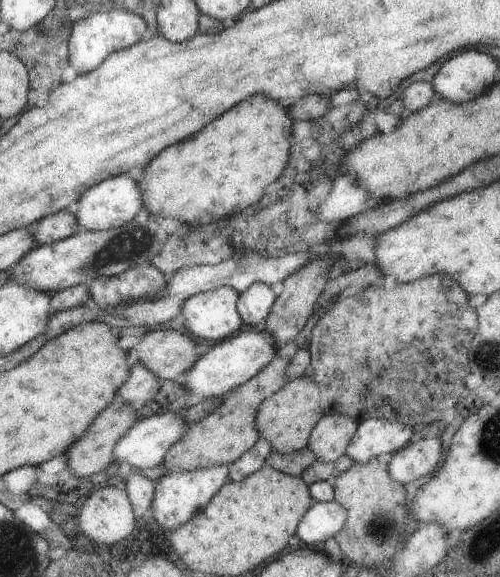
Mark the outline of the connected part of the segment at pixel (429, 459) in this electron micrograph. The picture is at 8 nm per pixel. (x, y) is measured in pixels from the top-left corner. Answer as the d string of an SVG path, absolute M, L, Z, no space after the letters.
M436 436L423 437L396 450L385 466L392 481L406 485L426 473L435 471L441 455L441 439Z

